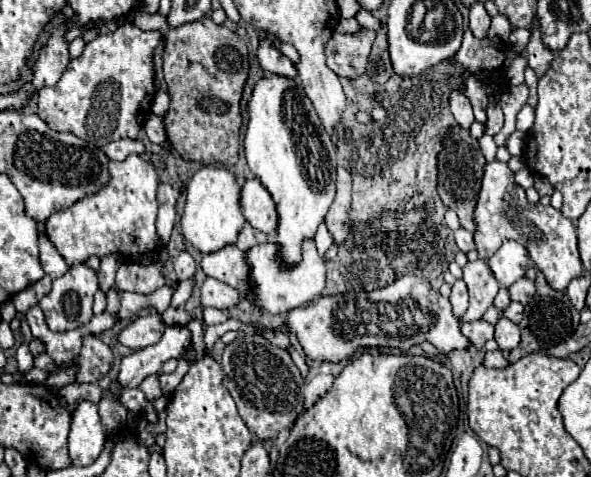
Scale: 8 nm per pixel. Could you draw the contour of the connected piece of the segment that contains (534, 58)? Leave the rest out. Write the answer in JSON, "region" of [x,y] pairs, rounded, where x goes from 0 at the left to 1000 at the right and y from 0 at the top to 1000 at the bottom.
{"region":[[[902,46],[902,59],[898,59],[898,80],[895,80],[895,92],[888,101],[888,113],[892,113],[892,130],[895,130],[895,143],[905,147],[909,164],[915,164],[922,155],[922,147],[932,138],[939,113],[932,105],[926,105],[915,88],[915,67],[909,63],[909,46]]]}

